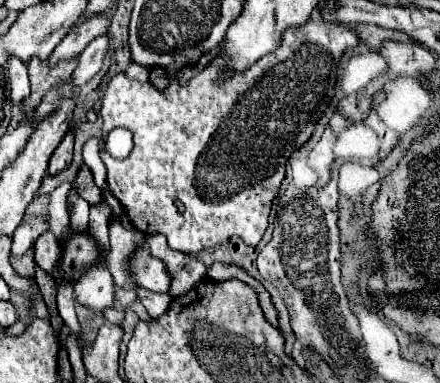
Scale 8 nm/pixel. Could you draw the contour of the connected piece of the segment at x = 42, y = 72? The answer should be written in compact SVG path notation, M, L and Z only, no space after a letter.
M33 56L27 68L29 68L29 80L31 80L31 94L21 100L21 106L25 108L25 114L29 116L41 104L43 96L49 90L73 78L73 70L77 68L77 58L71 58L69 62L57 62L55 66L51 66L49 60L41 60Z

